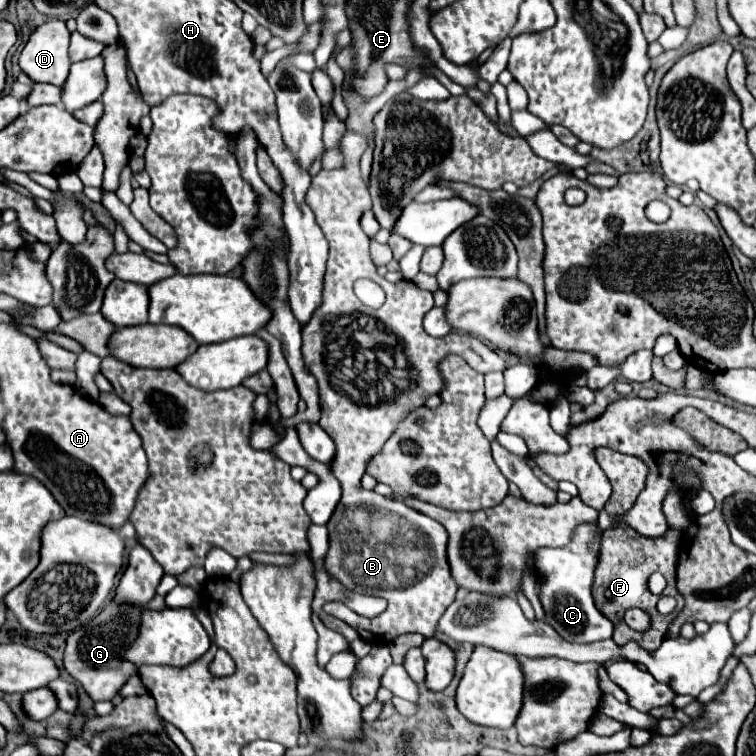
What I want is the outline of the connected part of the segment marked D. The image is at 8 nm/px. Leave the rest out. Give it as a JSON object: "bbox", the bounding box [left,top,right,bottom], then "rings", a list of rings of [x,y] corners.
{"bbox":[21,21,70,85],"rings":[[[46,21],[32,33],[22,50],[21,70],[34,82],[64,85],[70,69],[68,39],[64,21]]]}

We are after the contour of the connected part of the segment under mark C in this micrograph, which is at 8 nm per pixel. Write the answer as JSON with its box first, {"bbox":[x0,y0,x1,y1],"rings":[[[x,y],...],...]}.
{"bbox":[534,521,614,643],"rings":[[[592,521],[592,523],[578,525],[568,545],[560,549],[542,547],[536,551],[536,557],[534,557],[536,575],[544,577],[542,583],[538,585],[538,597],[544,607],[546,621],[566,641],[594,643],[594,641],[612,637],[614,625],[596,609],[594,597],[592,597],[594,569],[600,557],[600,539],[602,539],[602,529],[598,527],[598,521]]]}

